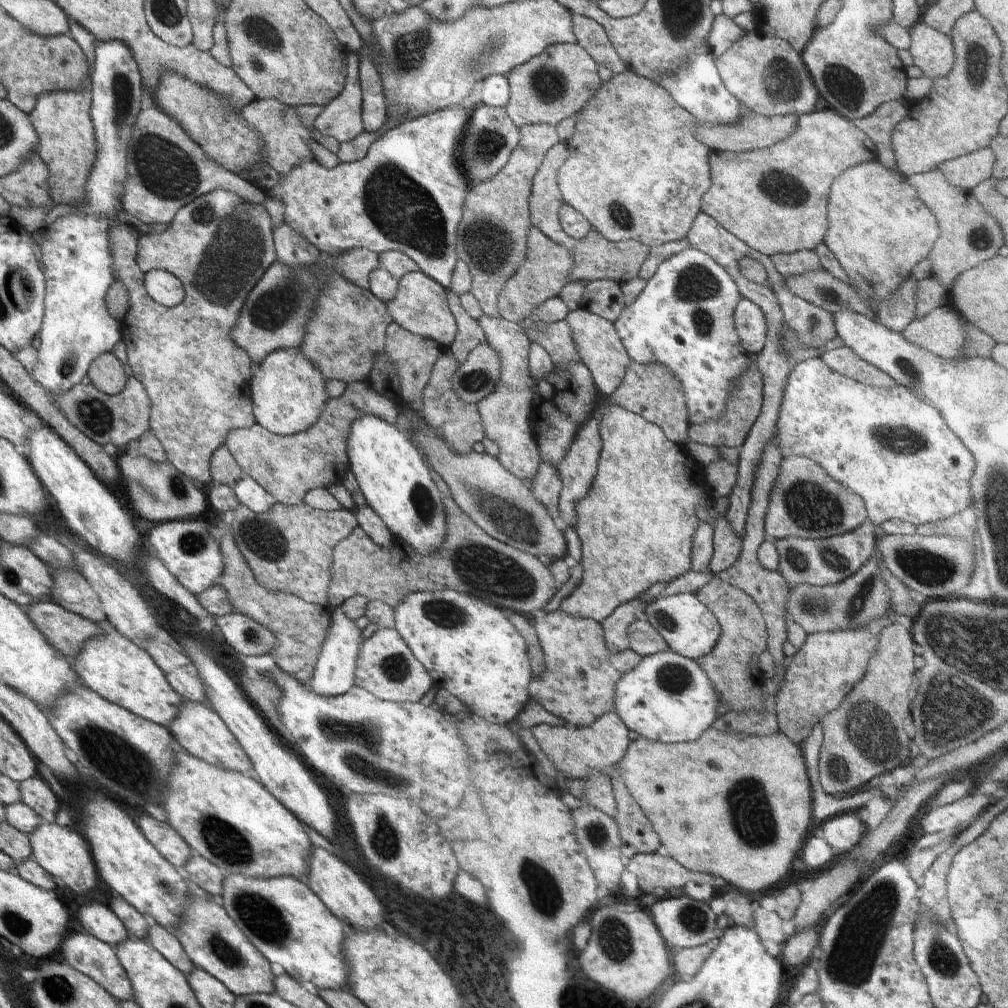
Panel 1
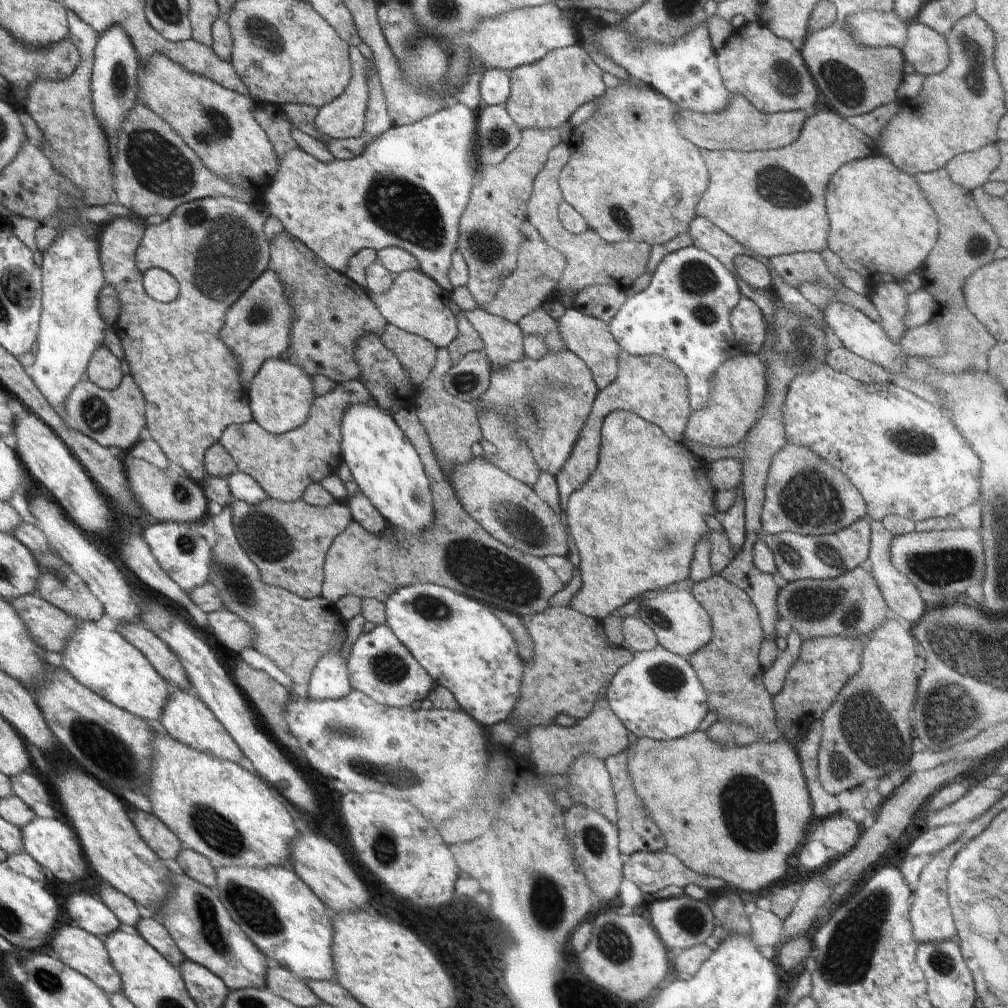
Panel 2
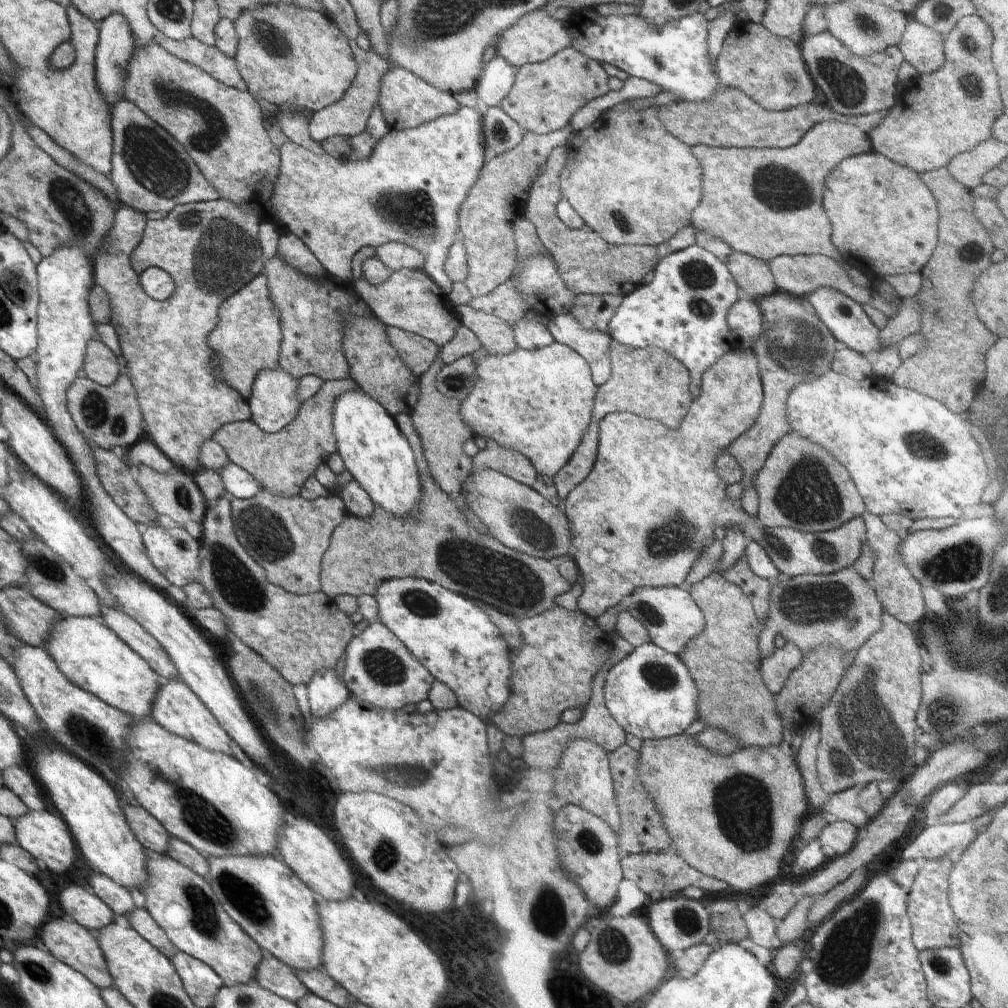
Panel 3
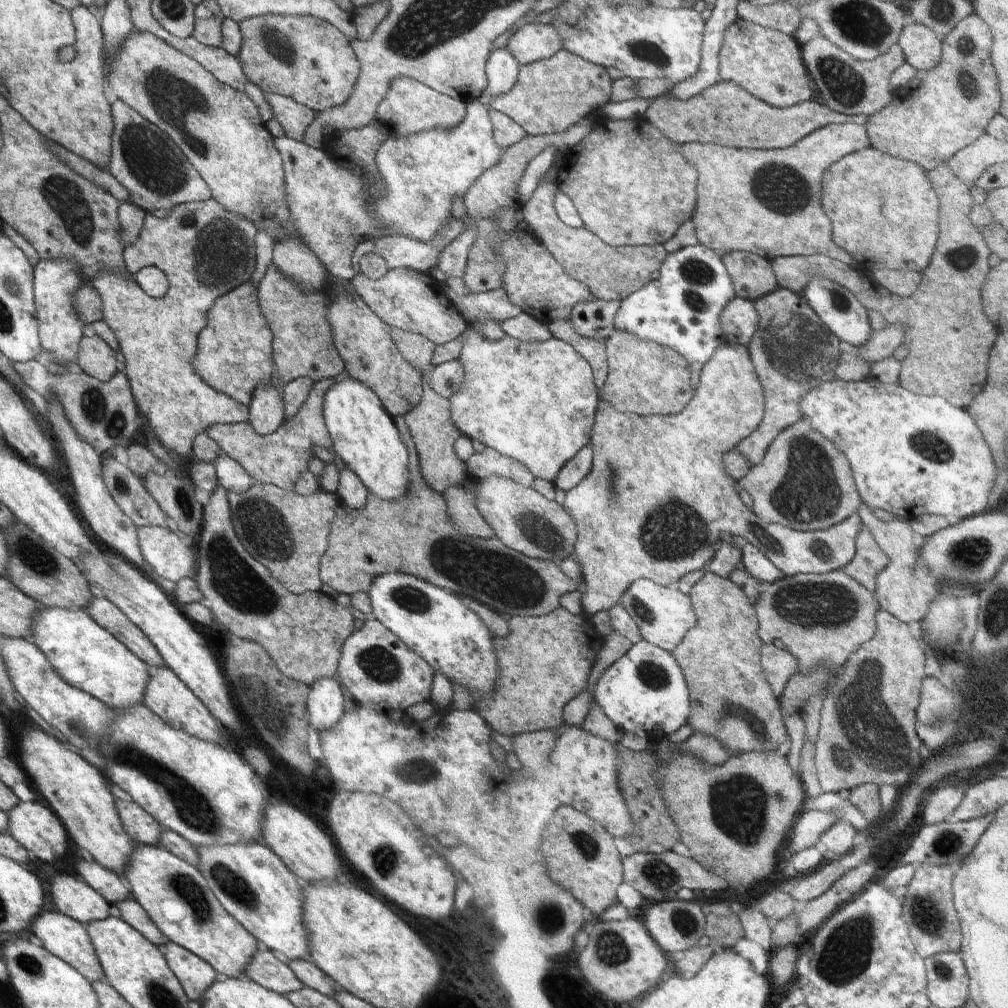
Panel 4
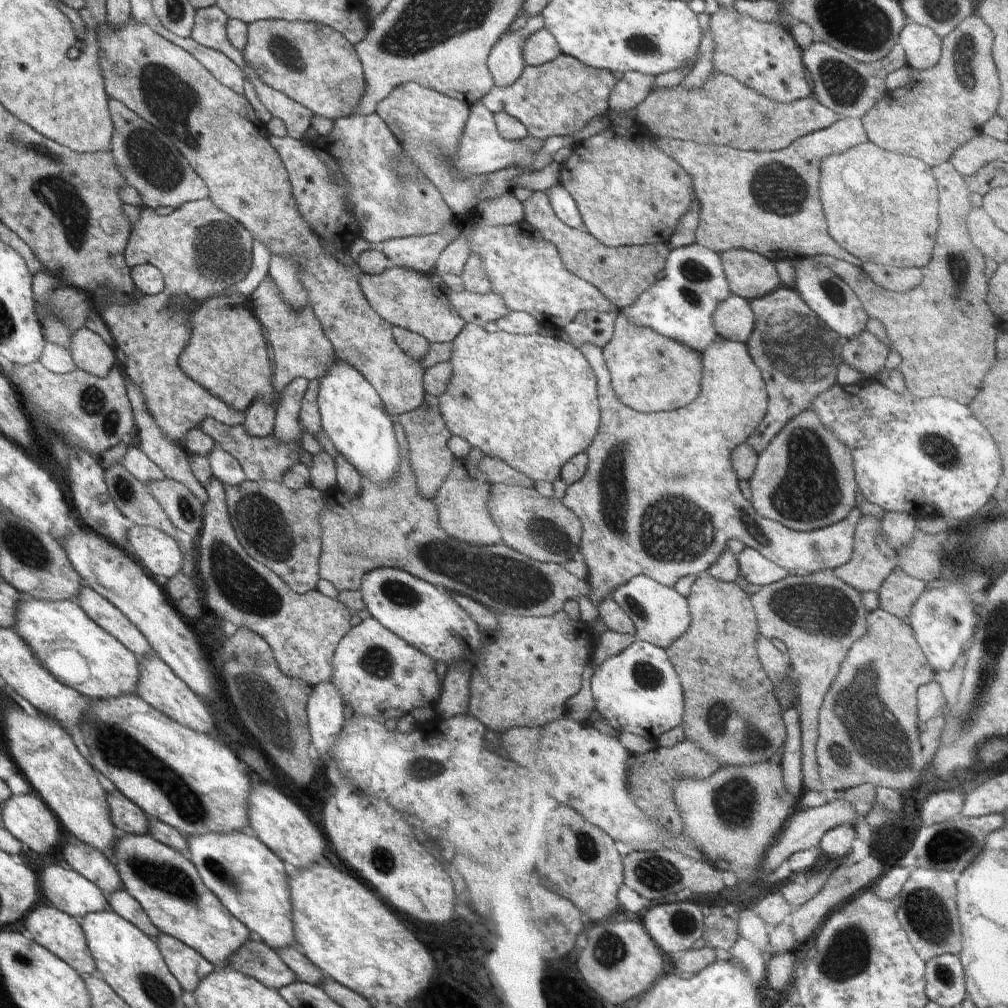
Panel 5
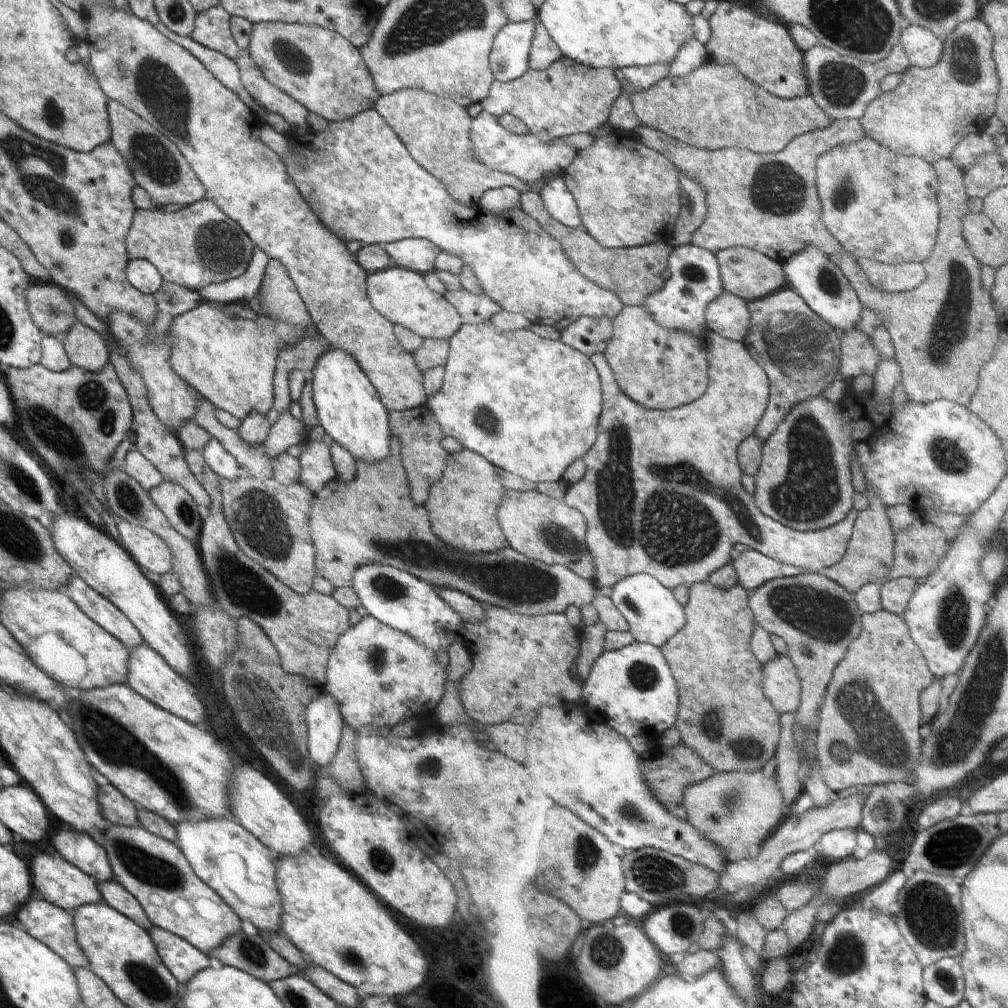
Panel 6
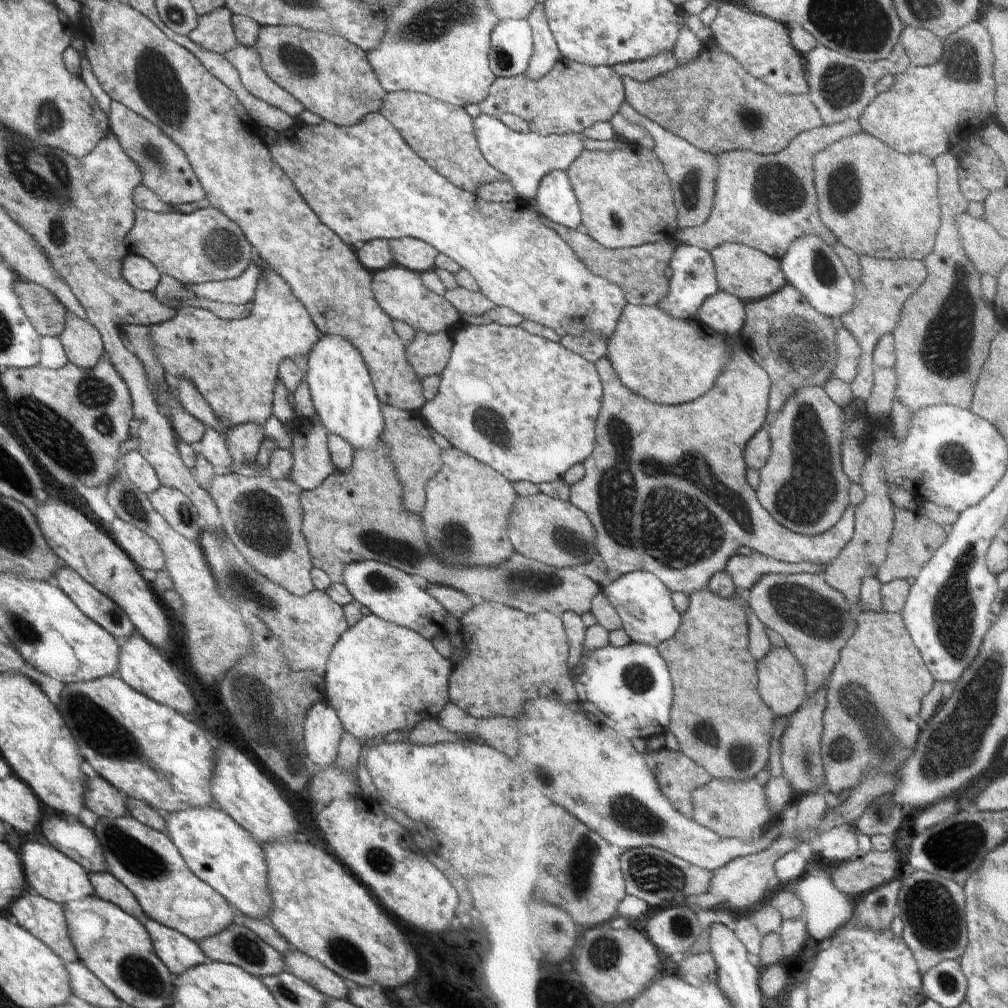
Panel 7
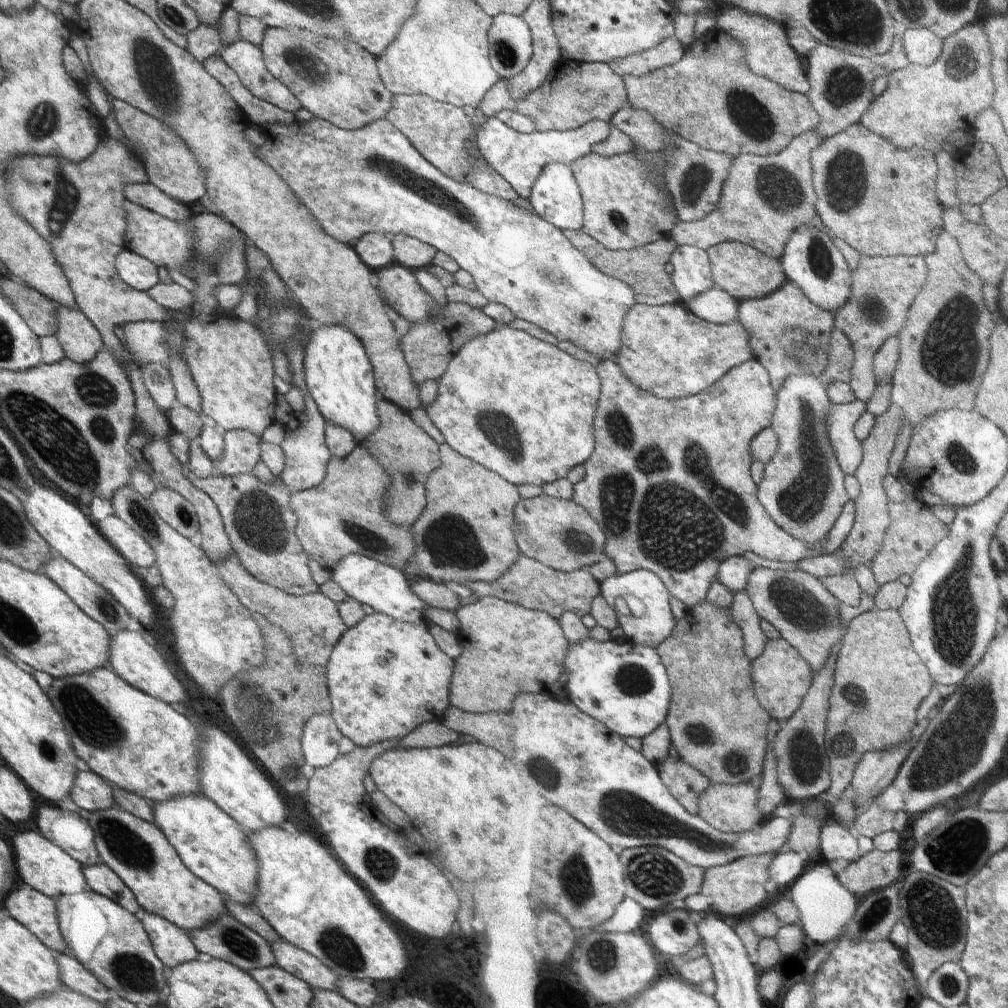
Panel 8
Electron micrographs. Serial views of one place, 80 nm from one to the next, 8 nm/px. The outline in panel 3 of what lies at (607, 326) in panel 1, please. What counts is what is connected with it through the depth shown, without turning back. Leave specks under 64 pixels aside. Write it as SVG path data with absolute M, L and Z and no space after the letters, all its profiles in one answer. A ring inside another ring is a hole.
M570 311L550 318L547 329L555 341L584 358L597 387L608 382L611 377L610 345L613 338L607 332L586 330Z

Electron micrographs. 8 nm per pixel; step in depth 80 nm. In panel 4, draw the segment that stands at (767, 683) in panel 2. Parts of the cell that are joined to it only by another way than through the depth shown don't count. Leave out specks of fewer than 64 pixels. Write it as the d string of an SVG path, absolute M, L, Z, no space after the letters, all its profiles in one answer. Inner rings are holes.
M761 645L760 655L761 667L766 675L765 681L771 686L773 696L778 700L785 689L789 678L799 670L797 658L788 650L777 648L775 645Z

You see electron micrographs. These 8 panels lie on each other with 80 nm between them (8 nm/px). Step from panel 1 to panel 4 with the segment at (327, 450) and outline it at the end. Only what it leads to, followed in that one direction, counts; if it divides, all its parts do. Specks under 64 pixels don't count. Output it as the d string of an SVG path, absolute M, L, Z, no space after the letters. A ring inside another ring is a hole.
M327 378L314 383L308 398L294 415L292 422L284 422L278 430L267 435L256 434L248 422L209 426L205 433L233 458L258 483L276 485L281 489L292 491L300 475L308 471L308 462L312 462L312 446L316 450L330 450L333 446L329 430L323 417L324 395L337 382Z

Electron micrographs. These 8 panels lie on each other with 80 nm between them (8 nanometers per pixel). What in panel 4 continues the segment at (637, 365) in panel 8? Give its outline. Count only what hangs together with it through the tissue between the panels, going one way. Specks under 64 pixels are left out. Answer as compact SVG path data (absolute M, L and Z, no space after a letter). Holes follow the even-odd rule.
M615 330L612 336L606 339L605 351L607 352L609 373L602 389L598 392L599 400L602 403L610 405L620 412L630 411L642 416L648 414L670 416L670 414L680 414L692 400L695 390L691 386L691 368L688 361L675 350L649 340L634 337L625 331Z

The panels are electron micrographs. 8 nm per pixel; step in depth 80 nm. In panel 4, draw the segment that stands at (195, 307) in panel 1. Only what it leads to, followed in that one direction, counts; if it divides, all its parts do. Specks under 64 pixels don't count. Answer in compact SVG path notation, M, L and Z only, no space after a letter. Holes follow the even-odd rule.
M208 199L207 201L198 201L183 205L175 206L171 209L170 215L166 218L158 218L155 215L146 212L139 206L130 202L121 203L118 209L118 220L120 225L119 241L125 248L123 250L123 257L125 260L125 268L130 274L136 274L144 267L155 266L162 272L165 272L166 278L169 282L168 292L161 298L155 299L148 296L140 288L140 285L130 278L128 275L121 273L120 271L113 271L112 269L100 269L95 277L91 280L90 284L99 292L103 304L103 320L102 323L108 325L114 331L114 336L119 342L119 349L121 350L124 358L126 358L125 364L121 367L129 380L131 393L133 394L135 403L139 412L145 417L147 424L153 430L153 433L159 438L162 445L166 450L176 456L182 456L182 458L192 458L191 450L194 439L205 432L205 430L212 425L227 425L230 423L241 423L249 420L249 407L241 402L238 402L235 398L228 396L224 391L216 390L213 386L210 386L204 379L199 376L196 369L193 367L193 361L198 352L198 341L201 330L206 328L208 324L208 313L214 306L215 300L218 297L224 296L226 292L230 292L242 283L251 280L255 272L256 262L256 250L255 250L255 234L257 228L255 224L247 221L240 215L235 215L232 211L227 211L216 199Z

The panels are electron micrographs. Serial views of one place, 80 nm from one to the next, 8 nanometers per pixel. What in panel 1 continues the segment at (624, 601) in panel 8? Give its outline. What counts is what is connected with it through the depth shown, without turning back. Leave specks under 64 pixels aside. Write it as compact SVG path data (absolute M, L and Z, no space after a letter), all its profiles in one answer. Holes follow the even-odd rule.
M680 593L648 602L644 620L666 641L672 651L697 661L710 654L721 635L721 626L712 611L694 593Z

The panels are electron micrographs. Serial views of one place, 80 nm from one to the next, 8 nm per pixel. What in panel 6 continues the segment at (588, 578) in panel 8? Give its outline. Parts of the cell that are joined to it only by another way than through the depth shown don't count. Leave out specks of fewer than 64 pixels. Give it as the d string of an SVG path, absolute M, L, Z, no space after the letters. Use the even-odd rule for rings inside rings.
M393 434L390 454L382 462L356 461L355 465L356 476L352 482L345 483L336 478L313 494L313 505L309 514L309 529L316 549L315 573L329 580L334 588L352 587L356 569L380 563L409 572L433 587L459 590L478 602L521 615L564 613L568 606L577 606L580 609L585 604L591 604L598 593L594 581L578 576L566 565L547 565L529 559L510 546L489 553L462 554L461 550L441 541L441 538L432 532L425 506L416 504L411 497L409 480L401 461L401 442L397 434Z

